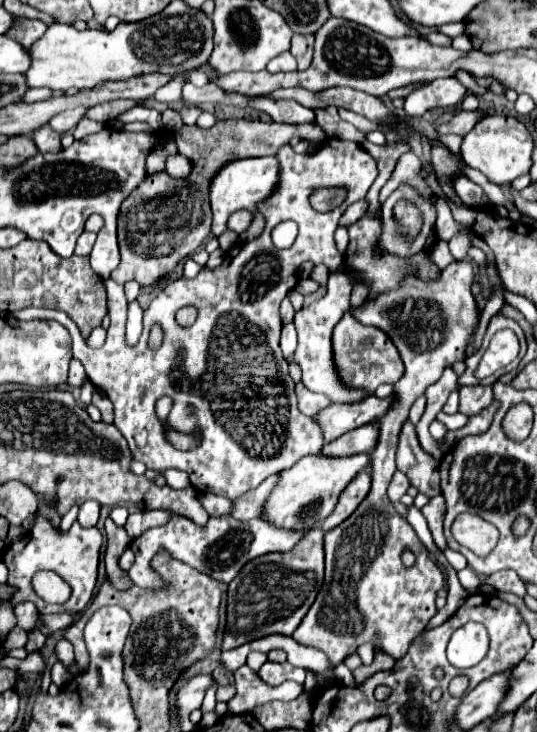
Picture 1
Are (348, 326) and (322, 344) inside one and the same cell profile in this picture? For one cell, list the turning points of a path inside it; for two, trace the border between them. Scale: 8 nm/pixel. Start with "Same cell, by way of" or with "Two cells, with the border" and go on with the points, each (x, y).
Two cells, with the border (351, 311), (346, 312), (334, 328), (332, 334), (334, 360), (344, 382), (347, 382), (350, 386), (367, 390), (369, 395)

